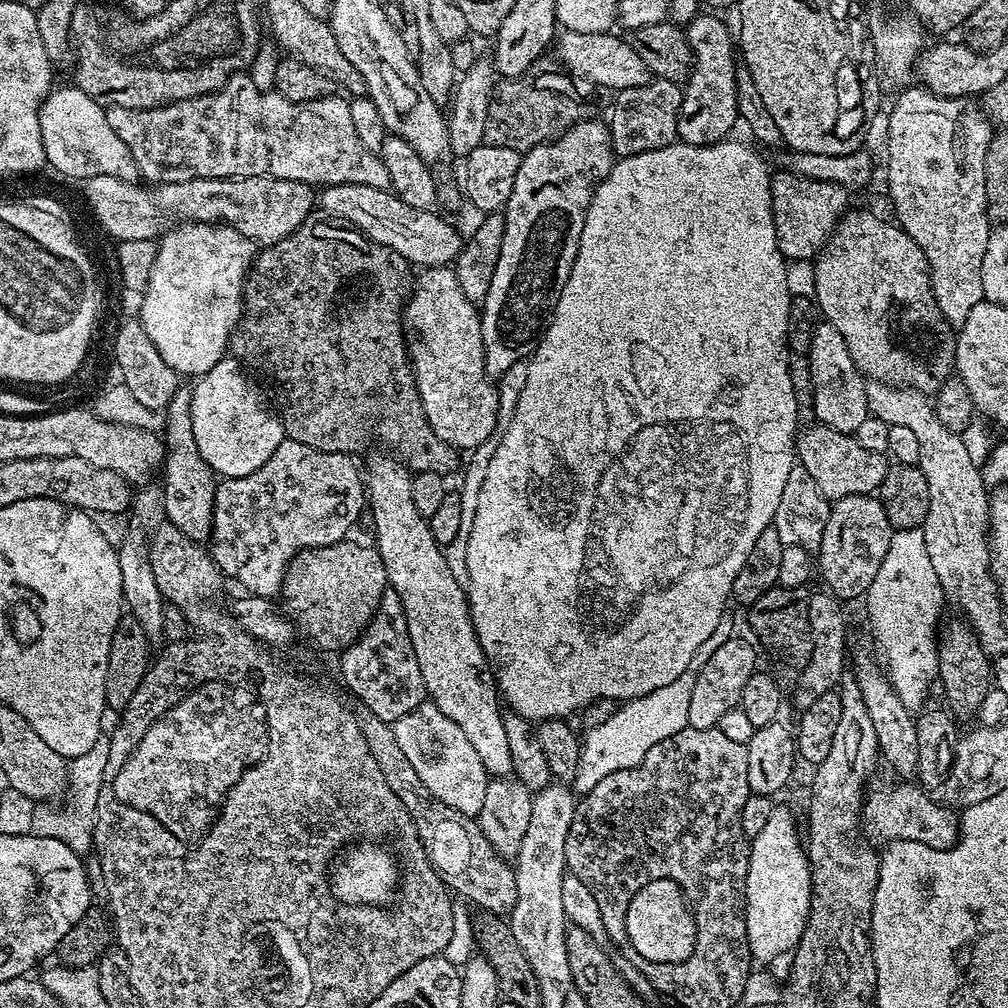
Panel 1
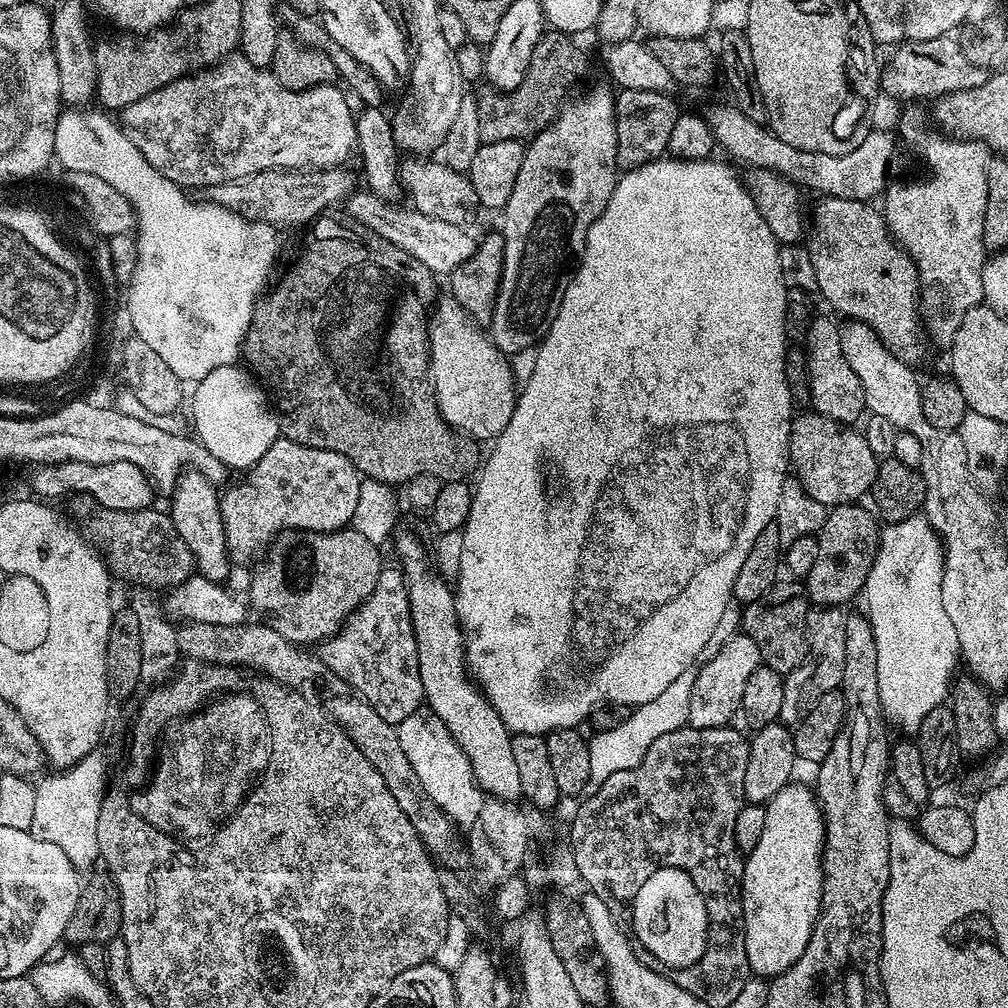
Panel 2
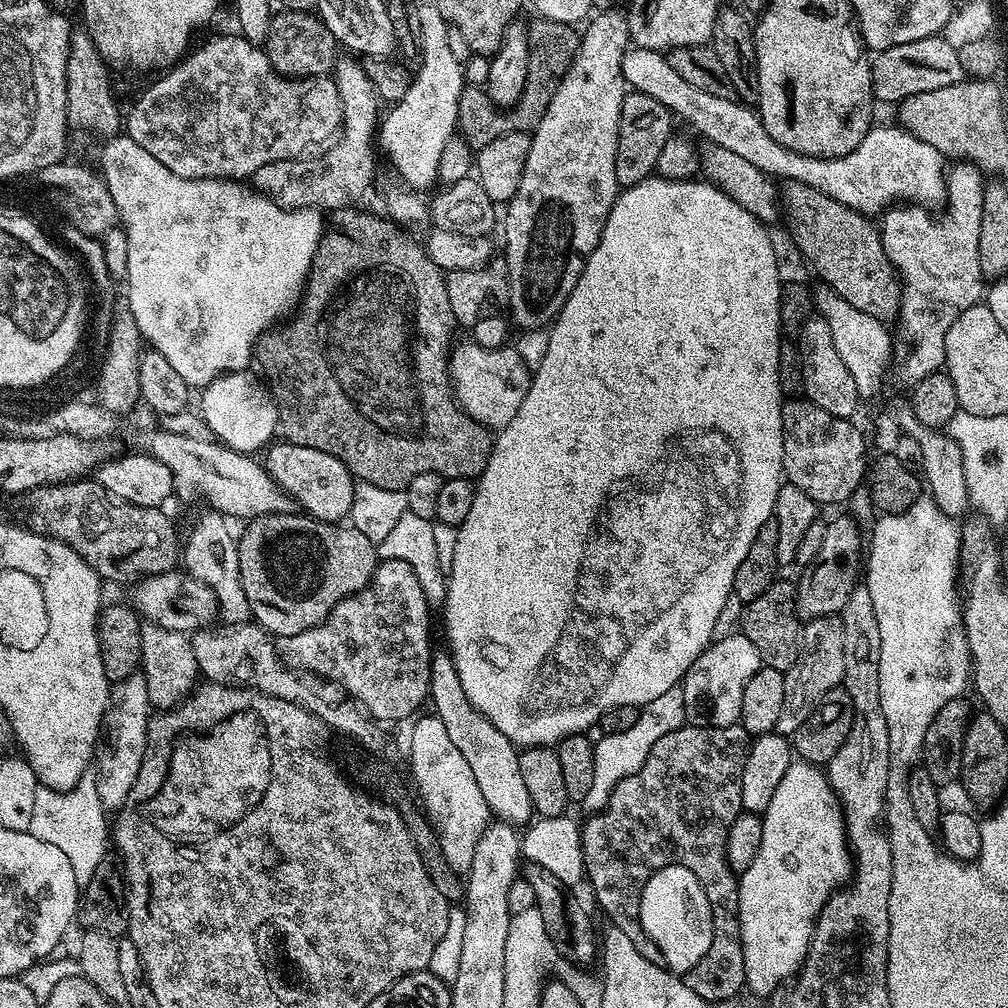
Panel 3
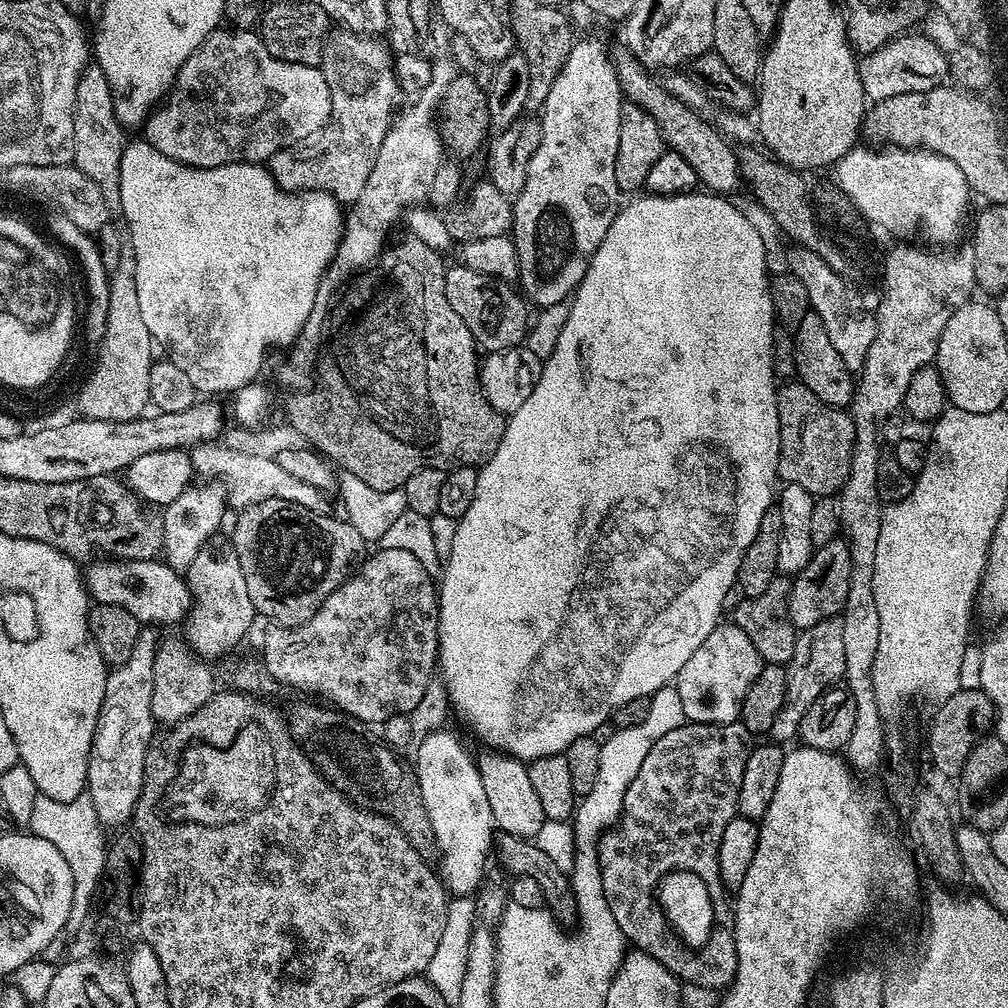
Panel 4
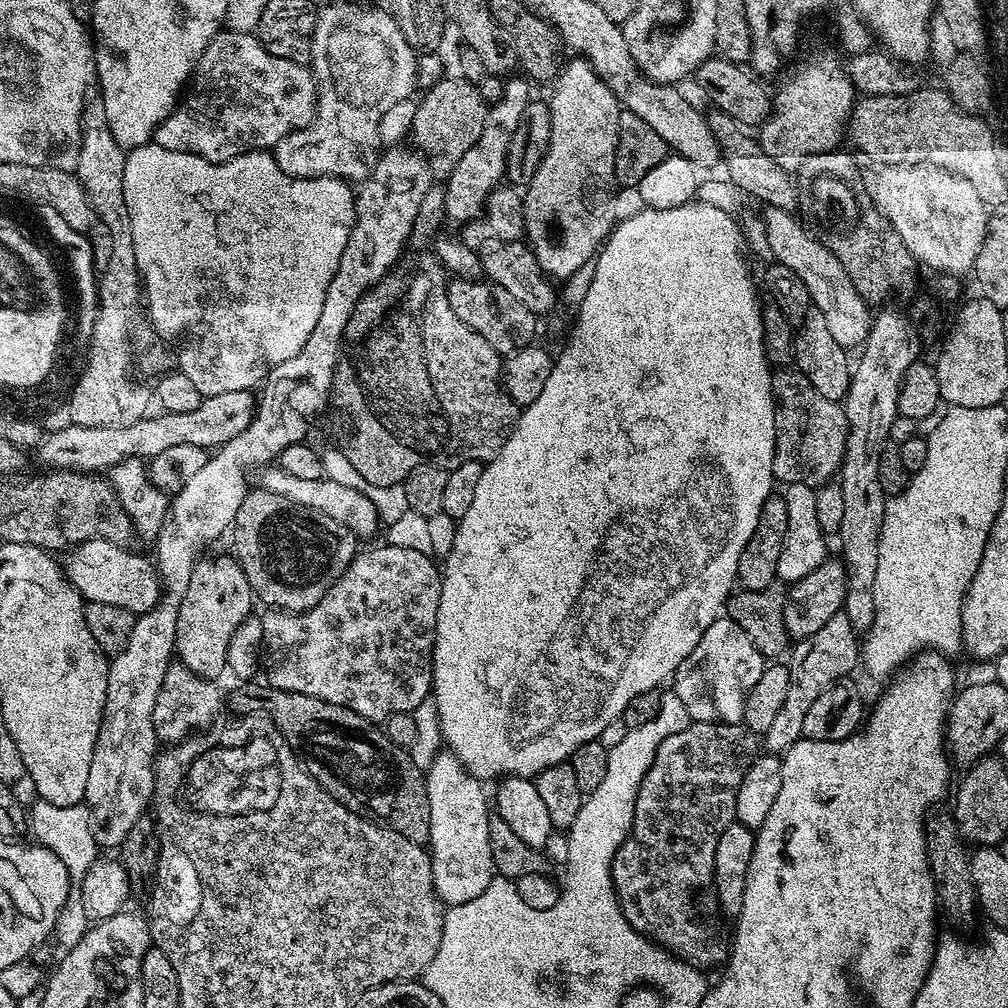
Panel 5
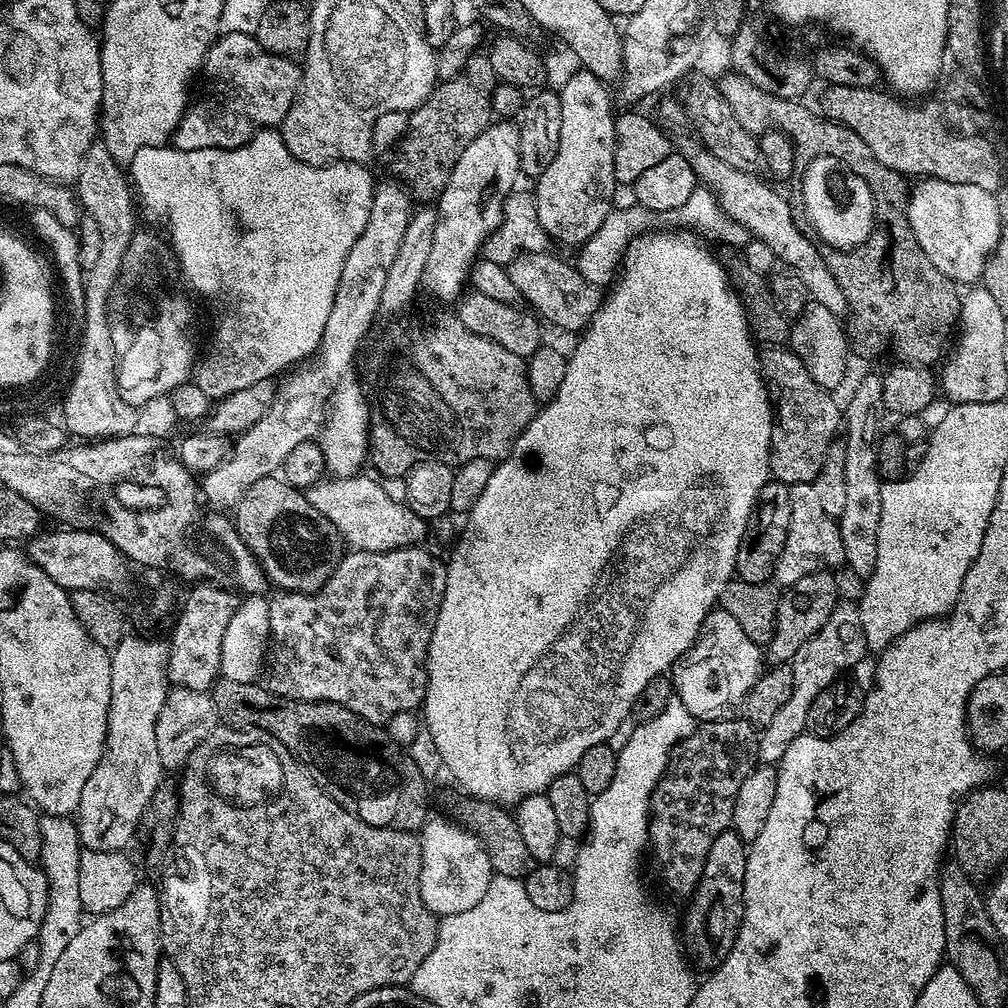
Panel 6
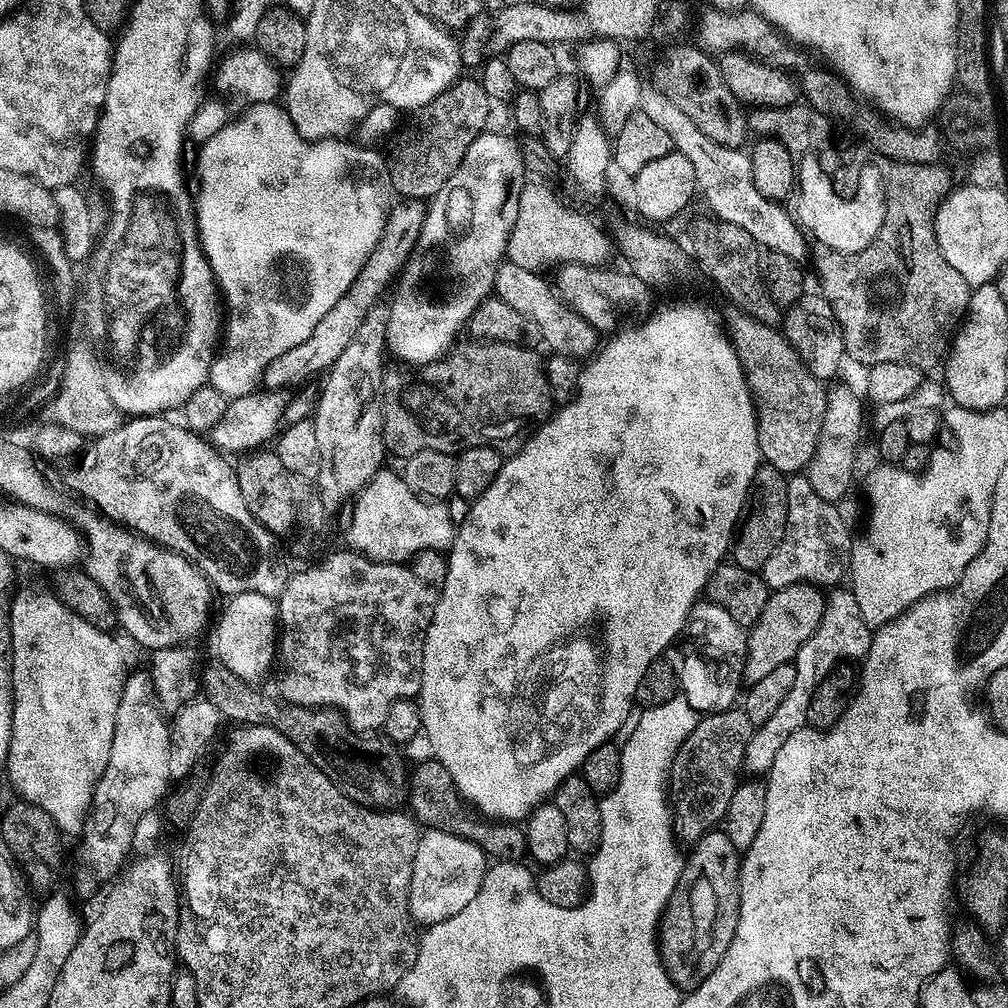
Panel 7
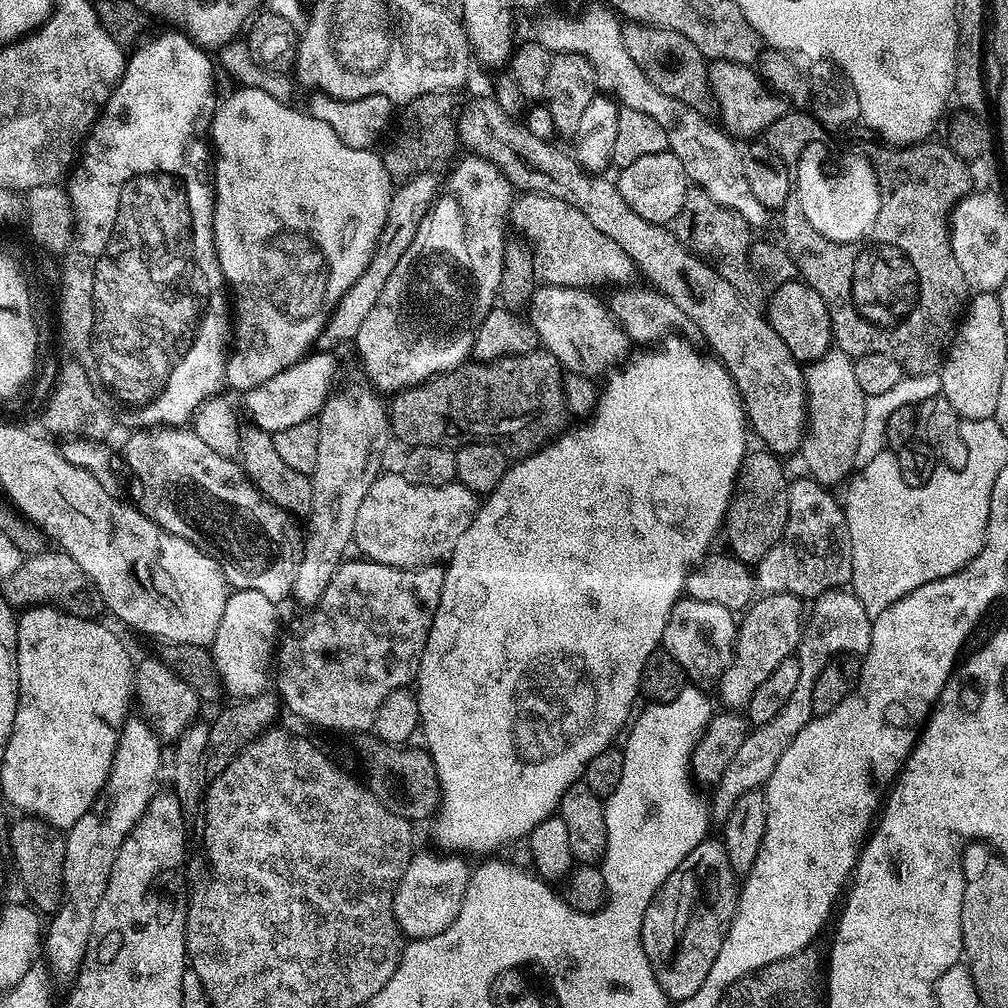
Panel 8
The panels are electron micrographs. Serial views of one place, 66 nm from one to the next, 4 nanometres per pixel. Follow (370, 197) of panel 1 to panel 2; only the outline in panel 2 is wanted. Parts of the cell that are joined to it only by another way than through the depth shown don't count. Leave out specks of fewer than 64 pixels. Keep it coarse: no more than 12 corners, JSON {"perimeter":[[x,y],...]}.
{"perimeter":[[369,190],[346,207],[361,229],[450,274],[477,237]]}

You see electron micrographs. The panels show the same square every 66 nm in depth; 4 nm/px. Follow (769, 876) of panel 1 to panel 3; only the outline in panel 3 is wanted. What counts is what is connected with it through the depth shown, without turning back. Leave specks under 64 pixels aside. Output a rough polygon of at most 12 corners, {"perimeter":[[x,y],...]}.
{"perimeter":[[811,762],[782,774],[738,876],[744,983],[800,971],[853,867]]}

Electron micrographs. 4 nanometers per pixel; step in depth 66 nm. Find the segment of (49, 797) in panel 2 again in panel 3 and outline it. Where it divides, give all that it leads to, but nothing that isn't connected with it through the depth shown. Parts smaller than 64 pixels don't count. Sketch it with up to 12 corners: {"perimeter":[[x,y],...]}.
{"perimeter":[[89,770],[65,792],[37,787],[27,831],[90,882],[110,820]]}

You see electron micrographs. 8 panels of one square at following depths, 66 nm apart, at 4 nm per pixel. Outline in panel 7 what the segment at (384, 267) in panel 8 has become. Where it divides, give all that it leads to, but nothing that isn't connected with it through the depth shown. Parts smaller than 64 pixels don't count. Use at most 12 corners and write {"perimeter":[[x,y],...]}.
{"perimeter":[[427,205],[389,207],[356,282],[306,342],[270,362],[265,391],[331,368],[411,259]]}

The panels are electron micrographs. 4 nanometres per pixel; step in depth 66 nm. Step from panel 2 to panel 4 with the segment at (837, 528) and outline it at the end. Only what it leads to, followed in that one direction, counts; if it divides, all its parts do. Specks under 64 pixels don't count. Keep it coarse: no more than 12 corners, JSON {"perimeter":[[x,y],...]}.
{"perimeter":[[847,539],[791,577],[790,622],[837,619],[850,594]]}

